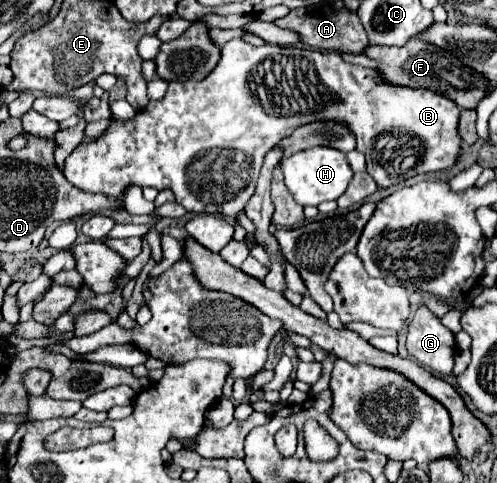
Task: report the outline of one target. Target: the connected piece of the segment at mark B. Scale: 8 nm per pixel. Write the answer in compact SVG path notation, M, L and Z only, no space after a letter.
M235 38L231 42L227 42L223 46L223 56L219 60L219 64L207 74L207 78L193 82L179 82L173 80L169 84L169 92L153 102L151 106L145 106L143 112L137 112L137 118L133 120L113 120L109 132L105 132L99 140L93 142L81 142L71 156L65 160L65 170L63 174L67 176L67 180L71 180L71 184L75 184L79 190L83 192L103 192L115 198L123 198L123 190L131 184L139 184L139 186L153 186L157 190L173 190L175 200L187 210L187 212L195 212L195 214L223 214L223 216L231 216L235 218L237 212L241 212L247 204L247 200L253 196L255 192L255 184L257 184L257 176L259 176L259 168L263 164L265 154L283 138L289 136L295 128L299 128L301 124L307 122L315 122L315 120L335 120L339 118L341 122L347 122L351 132L357 138L357 150L365 154L367 158L367 172L373 176L373 180L381 186L381 188L389 188L395 186L395 180L405 180L411 178L415 174L423 174L423 172L437 172L437 170L447 170L451 166L457 164L459 154L461 154L461 136L459 136L459 116L461 116L461 108L451 104L451 100L445 100L443 96L439 96L439 92L427 92L425 88L393 88L391 84L383 84L379 80L379 72L373 68L361 68L361 66L353 66L341 60L341 56L337 52L319 52L319 50L309 50L309 48L285 48L285 46L271 46L271 44L263 44L263 46L251 46L247 42L243 42L241 38Z

